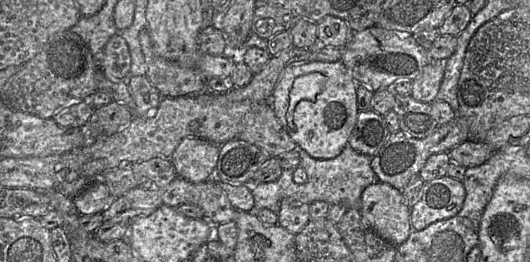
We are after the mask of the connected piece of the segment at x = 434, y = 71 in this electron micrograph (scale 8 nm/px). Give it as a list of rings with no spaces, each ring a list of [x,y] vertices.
[[[446,60],[430,61],[420,74],[411,82],[410,95],[417,101],[431,103],[436,96],[443,79]]]

